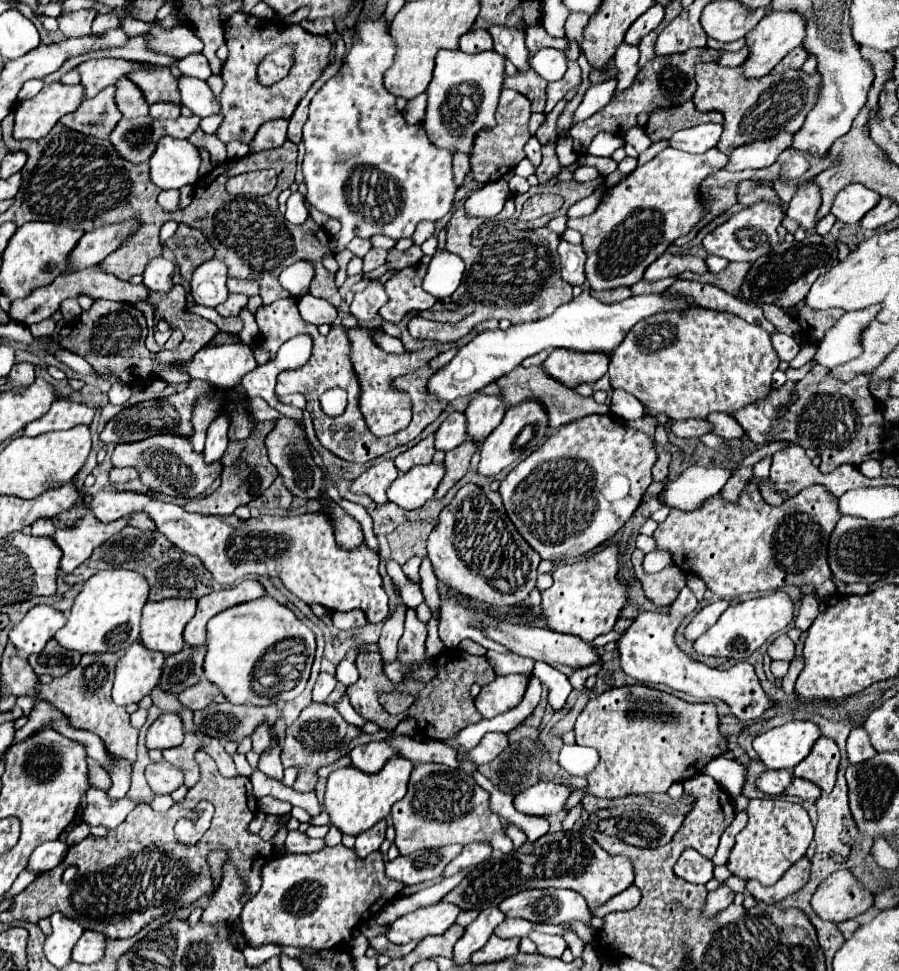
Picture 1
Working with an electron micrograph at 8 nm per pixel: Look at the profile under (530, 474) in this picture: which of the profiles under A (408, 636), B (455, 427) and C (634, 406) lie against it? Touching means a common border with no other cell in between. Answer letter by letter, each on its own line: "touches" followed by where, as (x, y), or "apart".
A: apart
B: apart
C: touches (618, 417)

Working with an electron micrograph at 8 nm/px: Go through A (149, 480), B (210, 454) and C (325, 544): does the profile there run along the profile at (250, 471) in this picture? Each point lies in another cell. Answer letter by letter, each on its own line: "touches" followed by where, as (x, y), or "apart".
A: touches (198, 496)
B: touches (225, 450)
C: touches (205, 515)

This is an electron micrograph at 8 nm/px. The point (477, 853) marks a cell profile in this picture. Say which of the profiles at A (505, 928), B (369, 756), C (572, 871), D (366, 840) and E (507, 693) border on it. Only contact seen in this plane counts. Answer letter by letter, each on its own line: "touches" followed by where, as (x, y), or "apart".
A: apart
B: apart
C: touches (486, 860)
D: apart
E: apart

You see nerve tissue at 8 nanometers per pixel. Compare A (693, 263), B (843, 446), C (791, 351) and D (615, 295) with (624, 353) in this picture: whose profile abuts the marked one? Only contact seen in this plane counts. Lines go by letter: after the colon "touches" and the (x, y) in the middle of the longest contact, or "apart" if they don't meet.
A: apart
B: touches (752, 402)
C: touches (774, 349)
D: apart

